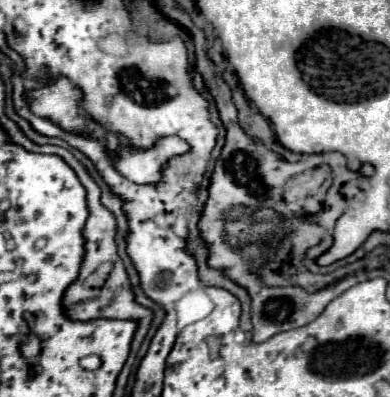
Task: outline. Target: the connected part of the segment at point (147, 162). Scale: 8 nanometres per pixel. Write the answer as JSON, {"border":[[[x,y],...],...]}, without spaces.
{"border":[[[165,137],[161,139],[161,143],[155,143],[151,149],[147,151],[131,151],[129,145],[121,143],[121,151],[117,151],[117,171],[127,177],[129,181],[133,183],[147,183],[147,185],[157,185],[161,183],[161,177],[163,177],[163,167],[173,159],[173,157],[179,157],[179,155],[185,155],[189,153],[191,147],[179,139],[179,137]]]}

